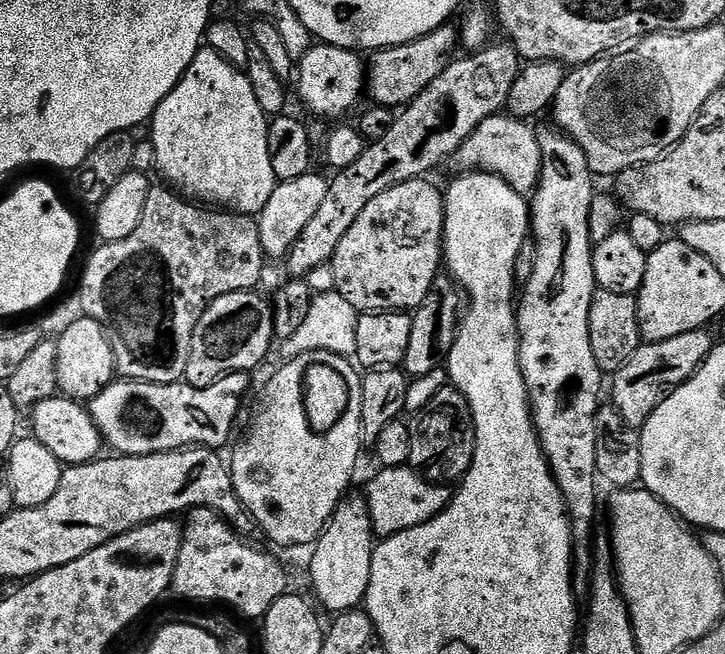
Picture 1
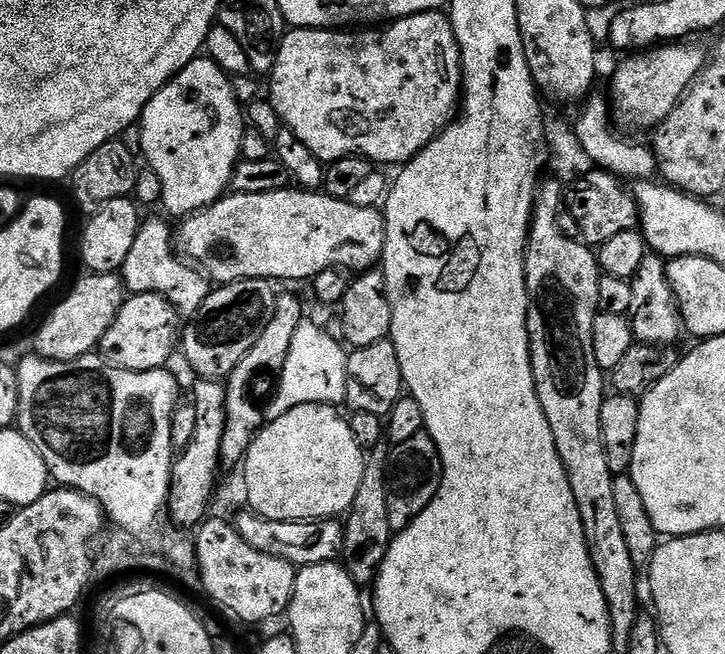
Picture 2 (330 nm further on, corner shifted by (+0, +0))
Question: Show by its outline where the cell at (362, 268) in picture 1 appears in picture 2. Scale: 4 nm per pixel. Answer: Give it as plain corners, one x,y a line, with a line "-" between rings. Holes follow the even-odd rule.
296,186
266,194
246,194
245,192
225,194
209,208
193,212
181,224
184,225
178,228
174,236
179,251
197,269
203,270
209,281
220,286
233,284
239,280
269,282
304,280
308,282
313,276
322,274
322,270
331,268
359,274
375,269
383,261
386,246
384,213
380,208
354,206
351,199
339,200
320,190
301,190

